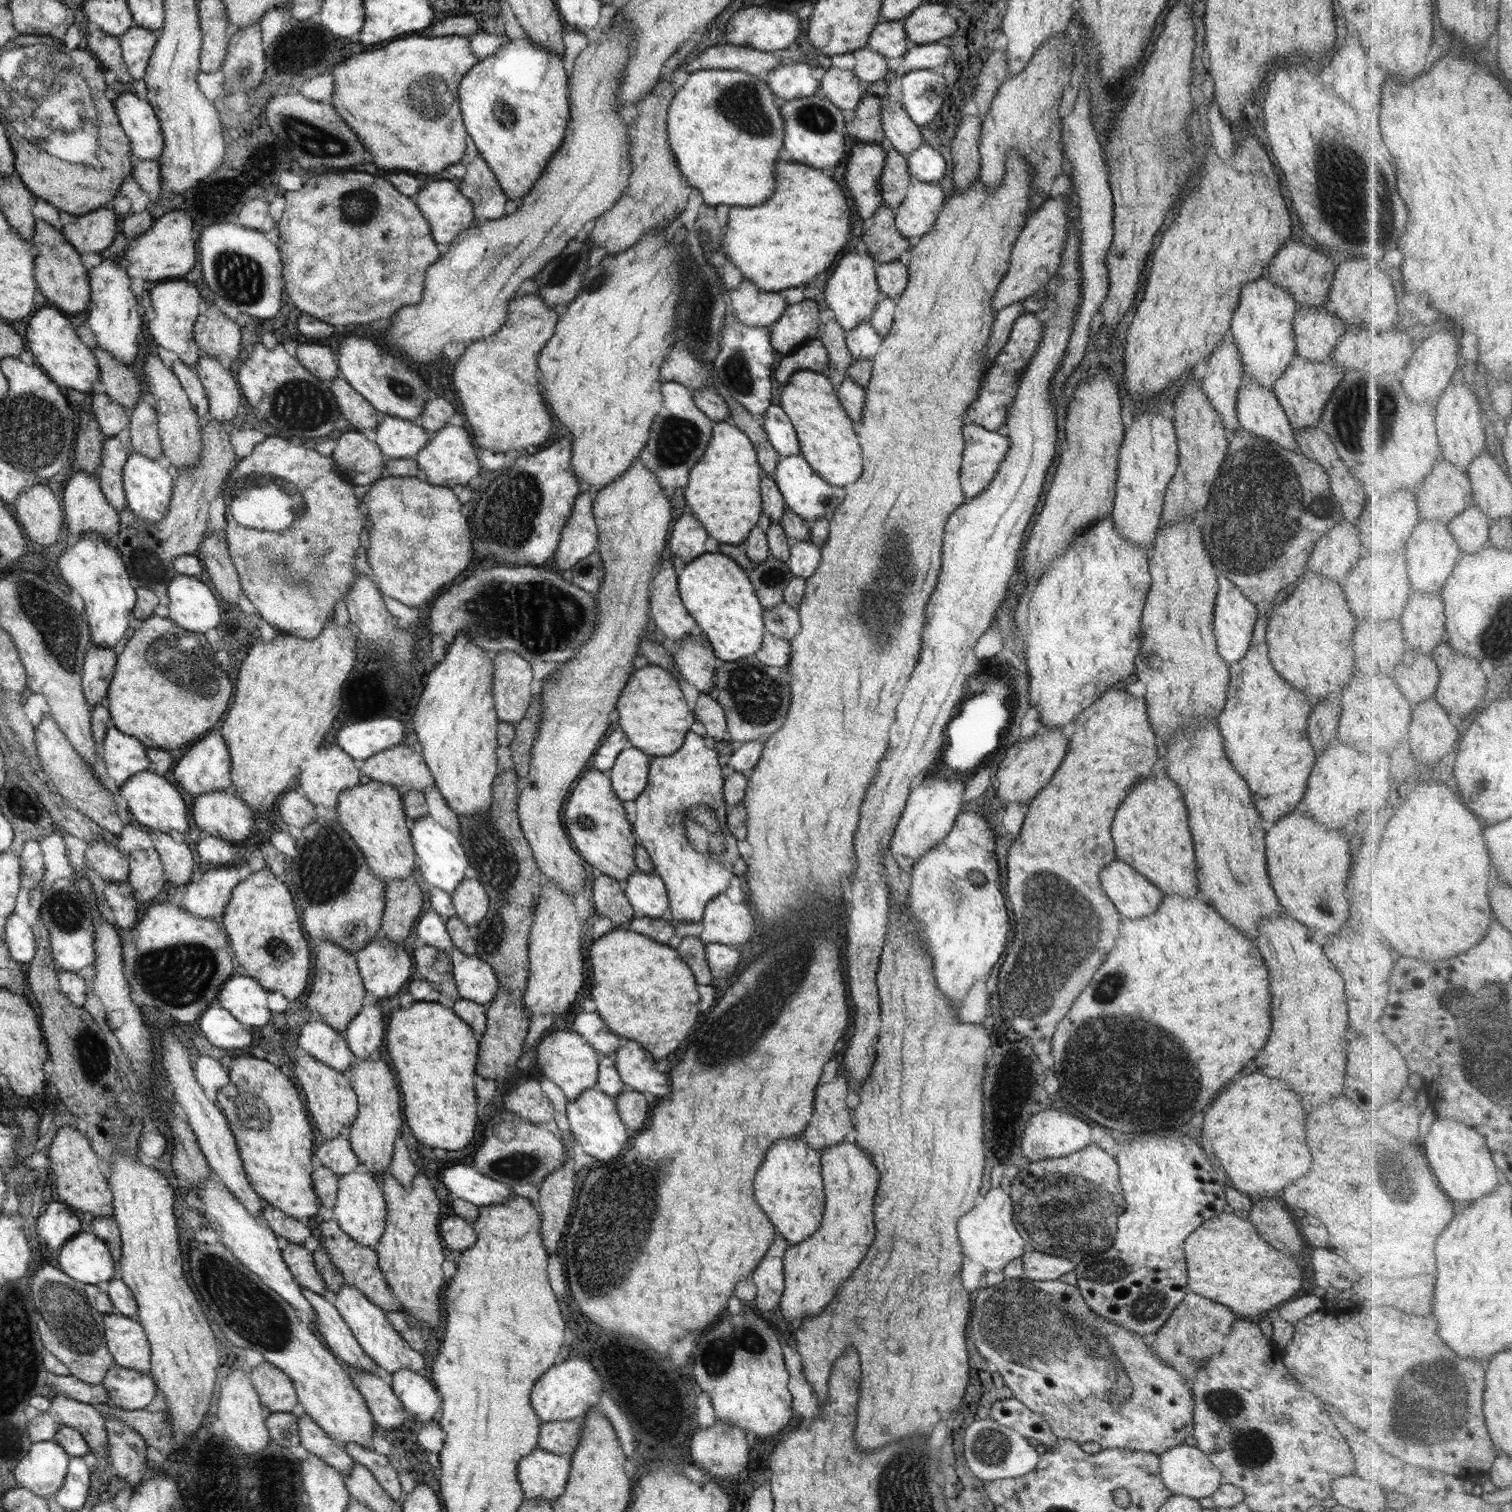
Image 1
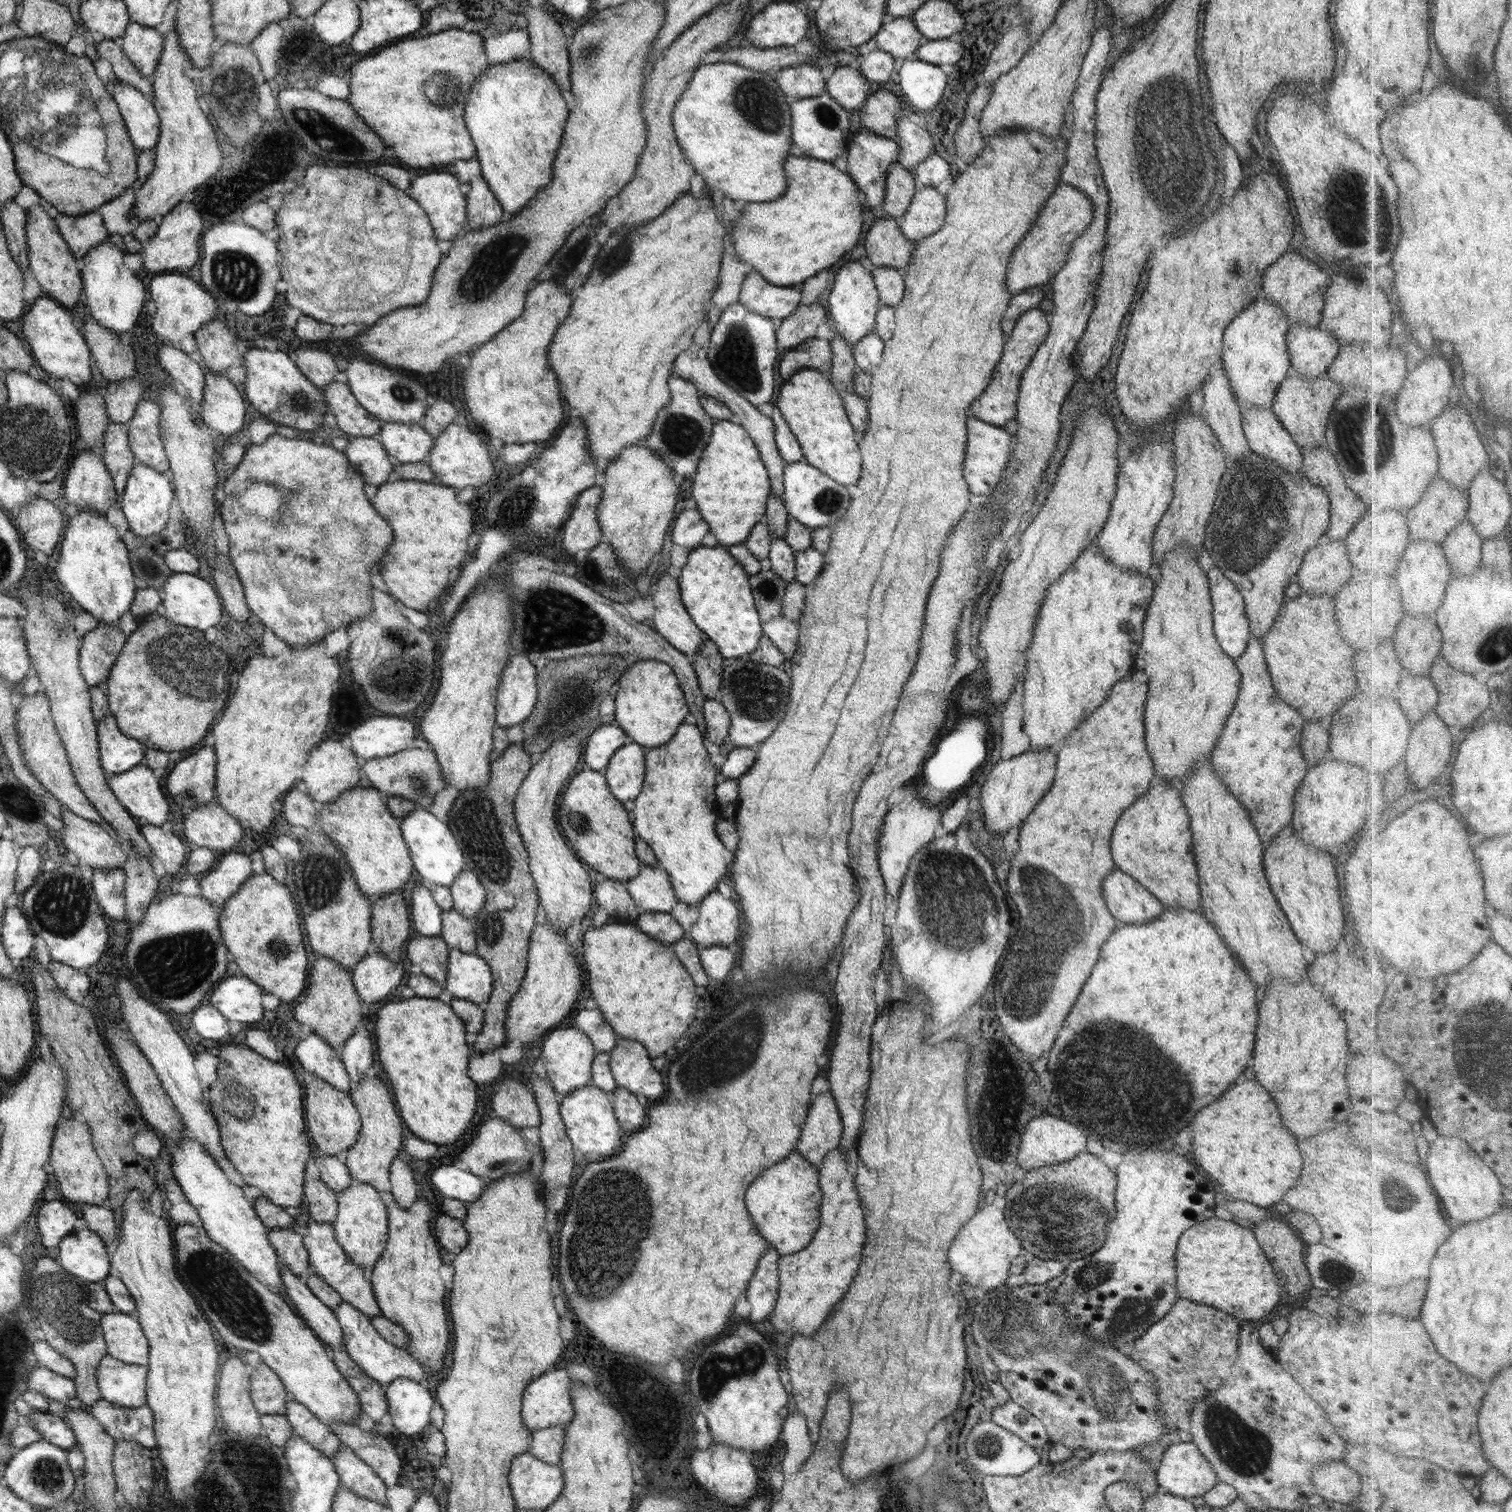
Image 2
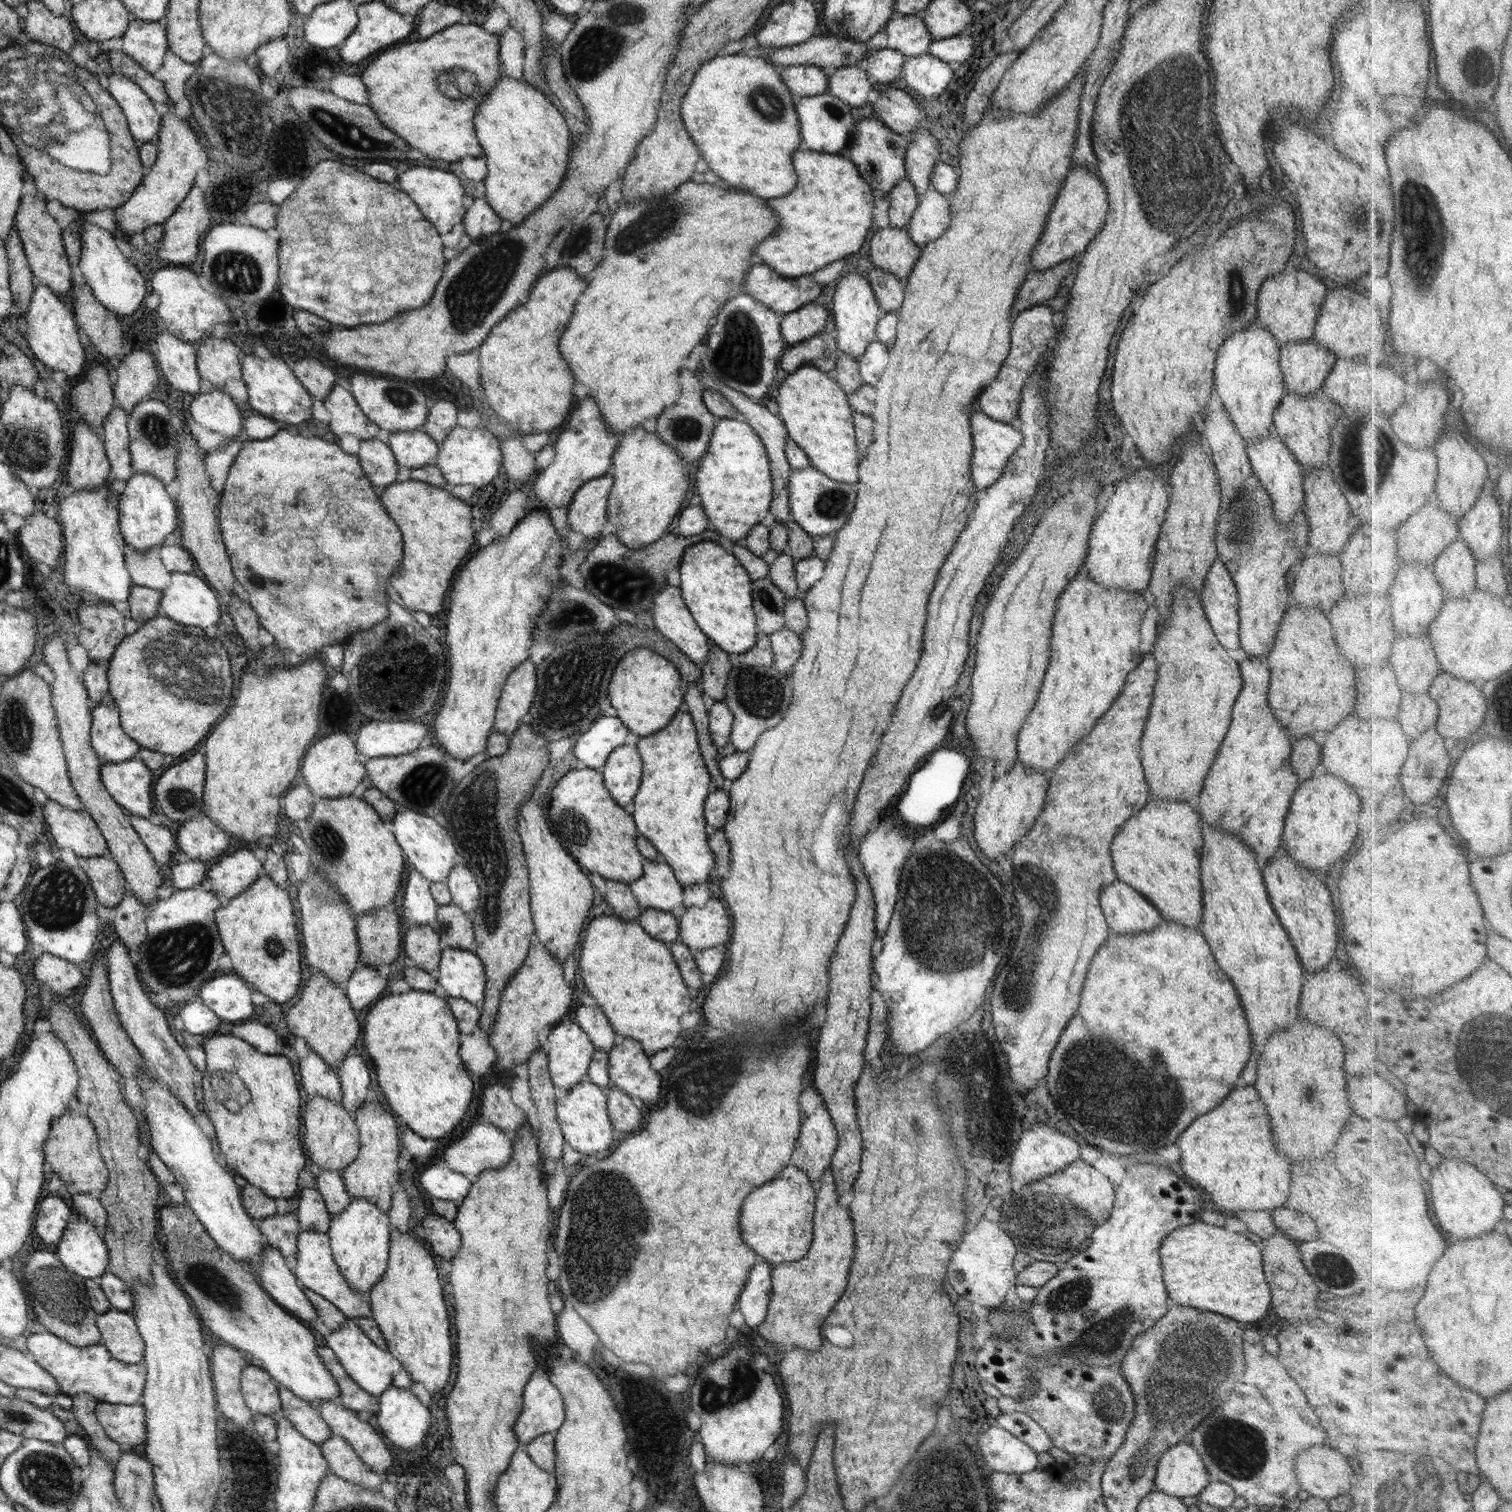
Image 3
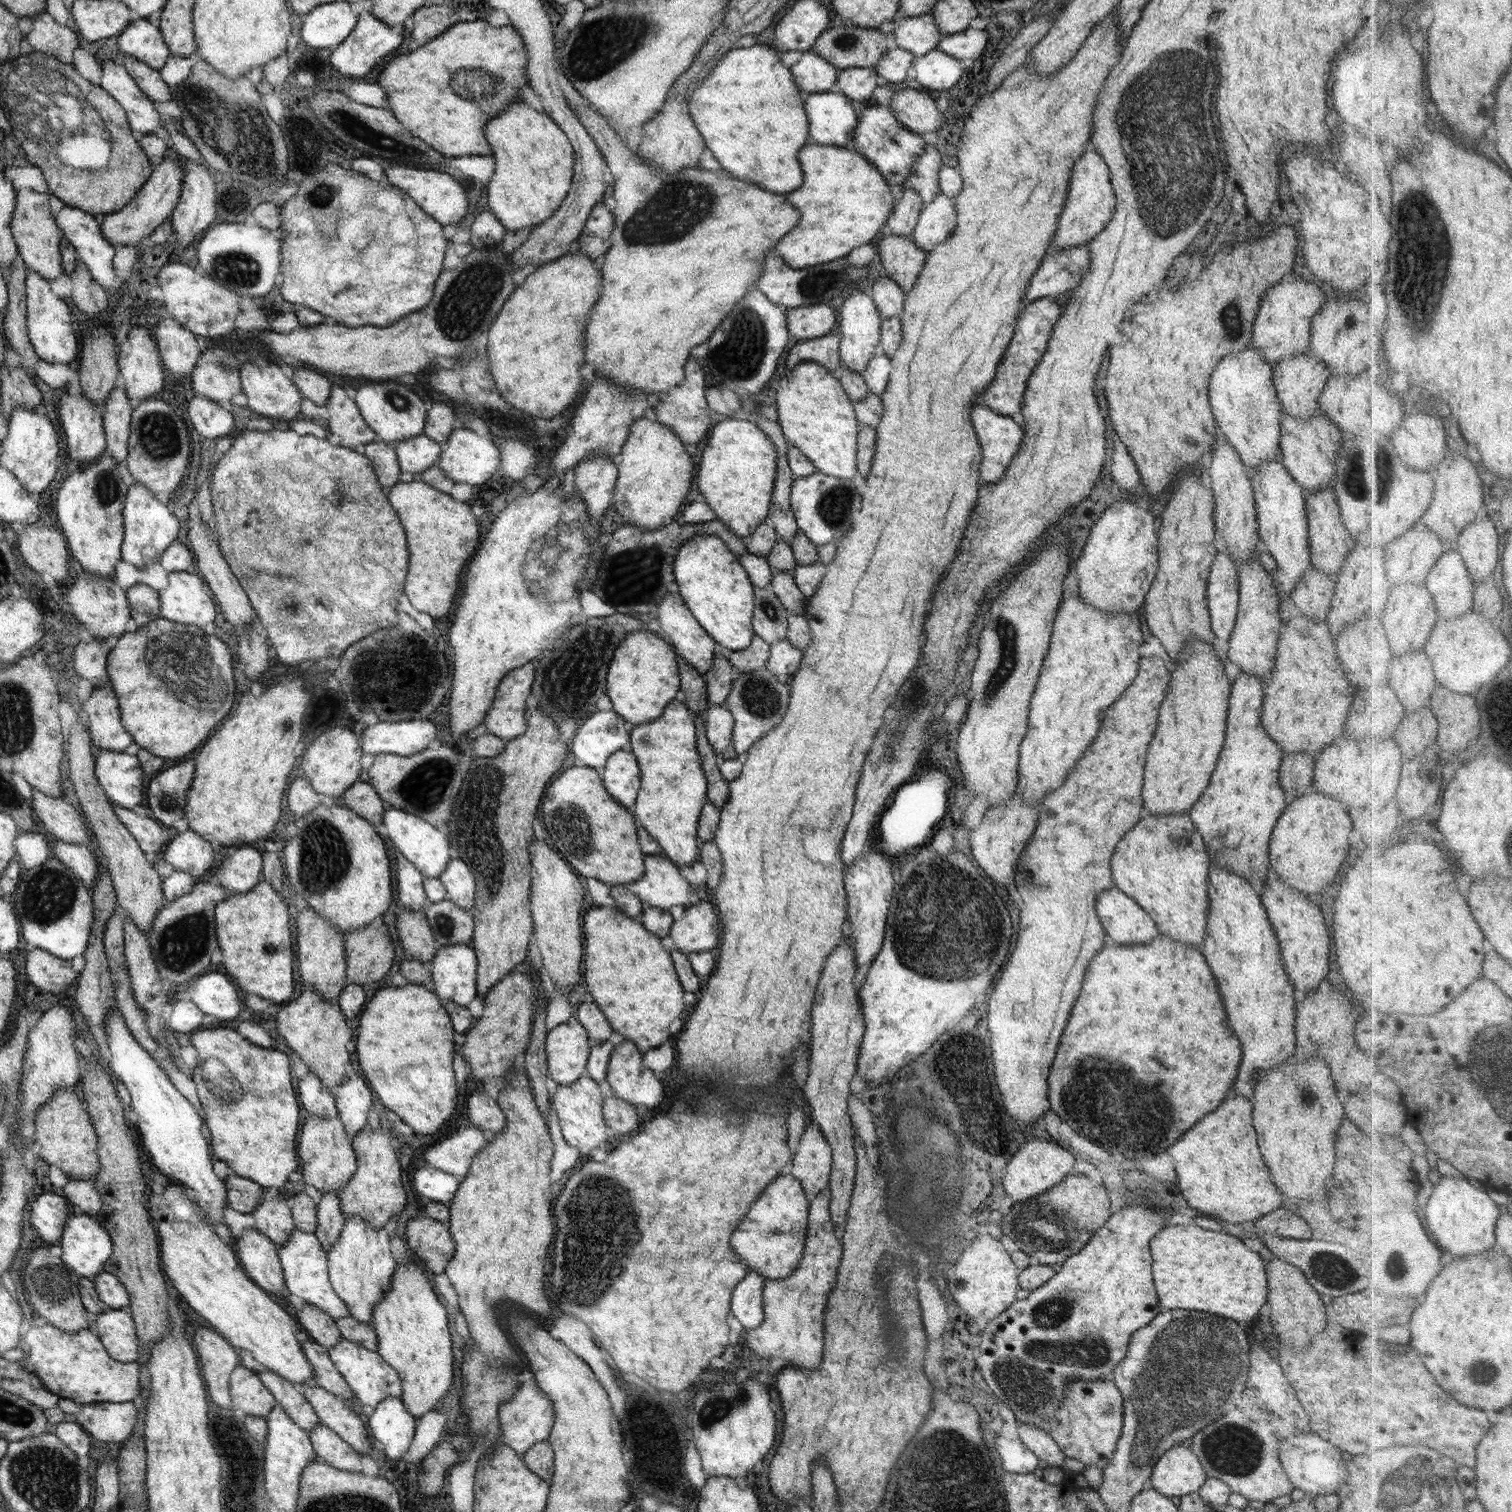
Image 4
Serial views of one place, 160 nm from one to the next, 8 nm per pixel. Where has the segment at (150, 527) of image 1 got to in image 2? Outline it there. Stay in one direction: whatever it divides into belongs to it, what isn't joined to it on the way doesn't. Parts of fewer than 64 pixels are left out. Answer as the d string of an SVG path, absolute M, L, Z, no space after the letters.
M116 510L112 514L108 514L108 521L114 522L114 526L120 530L120 538L128 545L130 551L131 566L134 568L136 578L140 578L144 582L144 586L160 590L167 582L167 578L171 576L173 571L170 567L166 566L164 556L171 550L183 548L184 544L189 542L188 531L184 533L182 521L174 521L168 523L166 529L161 530L158 534L151 537L140 538L136 536L126 523L125 514L123 510Z

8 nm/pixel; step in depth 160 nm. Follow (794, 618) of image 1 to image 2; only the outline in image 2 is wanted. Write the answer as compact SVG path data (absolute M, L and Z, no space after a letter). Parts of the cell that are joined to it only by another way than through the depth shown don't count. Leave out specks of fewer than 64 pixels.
M784 615L769 619L762 623L763 634L780 649L785 660L792 662L792 657L796 653L799 638L799 624L793 620L788 620Z

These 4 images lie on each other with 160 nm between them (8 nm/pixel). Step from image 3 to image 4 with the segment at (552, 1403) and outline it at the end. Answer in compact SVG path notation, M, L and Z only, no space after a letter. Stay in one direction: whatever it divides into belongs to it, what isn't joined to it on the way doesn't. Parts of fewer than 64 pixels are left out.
M532 1377L519 1386L518 1392L507 1404L500 1406L499 1422L502 1427L502 1444L512 1447L523 1455L538 1442L544 1442L551 1436L551 1430L556 1419L554 1402Z

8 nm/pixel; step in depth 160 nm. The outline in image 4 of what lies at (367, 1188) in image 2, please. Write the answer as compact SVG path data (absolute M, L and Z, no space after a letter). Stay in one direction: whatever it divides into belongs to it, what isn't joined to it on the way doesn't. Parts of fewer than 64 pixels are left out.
M359 1216L348 1217L338 1240L327 1253L330 1262L330 1281L335 1293L350 1307L350 1317L371 1324L375 1307L391 1289L391 1282L398 1269L390 1250L390 1236L383 1228L375 1228Z

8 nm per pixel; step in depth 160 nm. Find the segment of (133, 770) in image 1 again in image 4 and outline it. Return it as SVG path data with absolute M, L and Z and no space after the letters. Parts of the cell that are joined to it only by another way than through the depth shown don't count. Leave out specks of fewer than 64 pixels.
M92 687L90 697L82 704L82 713L91 727L92 740L100 749L122 752L135 742L122 726L122 712L111 687Z

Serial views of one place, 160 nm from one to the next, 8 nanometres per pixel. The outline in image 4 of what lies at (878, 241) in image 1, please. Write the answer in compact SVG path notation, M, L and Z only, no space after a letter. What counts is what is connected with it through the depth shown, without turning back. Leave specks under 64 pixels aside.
M884 236L878 244L883 274L894 280L904 293L912 290L928 253L920 250L908 237Z

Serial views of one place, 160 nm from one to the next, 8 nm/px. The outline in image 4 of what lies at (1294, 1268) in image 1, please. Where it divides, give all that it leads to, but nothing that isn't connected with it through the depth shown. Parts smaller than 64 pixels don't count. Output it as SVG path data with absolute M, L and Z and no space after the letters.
M1180 1224L1164 1227L1149 1242L1152 1254L1152 1276L1159 1305L1164 1308L1182 1308L1182 1310L1200 1310L1210 1314L1220 1314L1236 1322L1248 1322L1259 1316L1260 1308L1267 1302L1266 1262L1256 1252L1250 1252L1242 1239L1221 1231L1206 1230L1199 1225Z

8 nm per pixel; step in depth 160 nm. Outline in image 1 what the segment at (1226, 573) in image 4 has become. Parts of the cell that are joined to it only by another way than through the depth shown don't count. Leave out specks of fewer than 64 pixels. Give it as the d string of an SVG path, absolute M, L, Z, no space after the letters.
M1218 572L1217 581L1219 582L1219 591L1215 598L1213 612L1216 650L1220 654L1220 658L1224 658L1227 662L1226 664L1232 664L1231 662L1238 662L1247 654L1259 612L1257 611L1256 604L1250 602L1250 599L1246 598L1240 588L1229 578Z

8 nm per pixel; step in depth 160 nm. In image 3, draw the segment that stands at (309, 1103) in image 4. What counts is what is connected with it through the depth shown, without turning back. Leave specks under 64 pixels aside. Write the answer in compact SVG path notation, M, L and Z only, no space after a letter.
M314 1050L308 1051L308 1057L300 1060L300 1078L304 1079L303 1085L306 1094L317 1094L331 1099L332 1102L342 1102L343 1085L340 1081L338 1070L334 1069Z

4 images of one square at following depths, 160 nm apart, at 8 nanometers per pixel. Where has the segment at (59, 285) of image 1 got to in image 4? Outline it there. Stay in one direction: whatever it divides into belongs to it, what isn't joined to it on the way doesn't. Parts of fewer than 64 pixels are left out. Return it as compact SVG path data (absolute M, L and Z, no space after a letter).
M34 190L18 191L11 232L18 243L19 257L23 258L27 268L35 270L49 281L65 274L62 257L63 232L49 207L49 195L36 193Z

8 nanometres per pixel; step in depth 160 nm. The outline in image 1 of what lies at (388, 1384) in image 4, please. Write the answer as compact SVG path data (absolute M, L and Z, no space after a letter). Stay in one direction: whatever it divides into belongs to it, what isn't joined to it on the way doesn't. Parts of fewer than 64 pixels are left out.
M343 1284L342 1288L334 1294L334 1305L343 1315L346 1324L351 1328L352 1334L358 1339L360 1346L363 1347L375 1363L390 1375L398 1373L399 1370L412 1370L423 1372L427 1370L426 1360L420 1351L412 1347L391 1325L387 1318L386 1310L376 1306L375 1303L358 1290L355 1286Z

